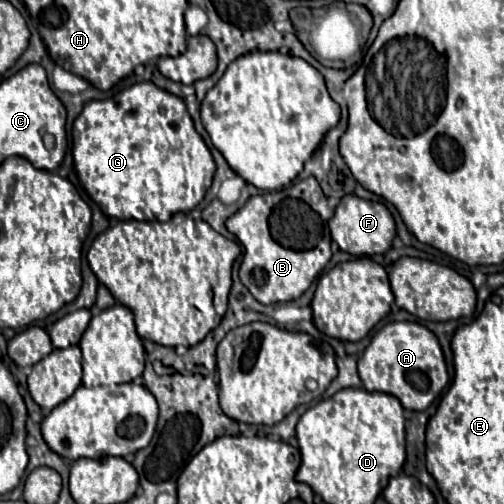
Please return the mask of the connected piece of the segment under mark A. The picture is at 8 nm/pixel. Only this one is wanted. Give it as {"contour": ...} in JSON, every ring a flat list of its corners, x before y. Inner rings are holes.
{"contour":[[417,322,385,324,365,348,357,368,367,392,391,394,399,398,407,410,425,410,449,382,443,352,435,334]]}

